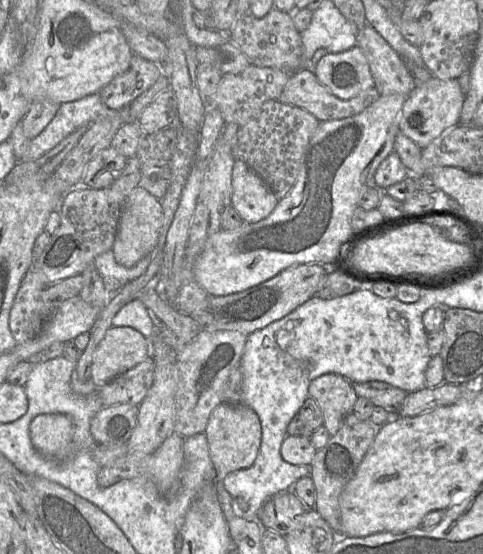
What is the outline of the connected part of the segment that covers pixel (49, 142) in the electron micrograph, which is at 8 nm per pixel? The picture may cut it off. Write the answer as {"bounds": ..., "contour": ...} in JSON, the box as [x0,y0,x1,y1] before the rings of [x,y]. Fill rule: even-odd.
{"bounds":[21,93,109,161],"contour":[[[99,93],[60,104],[51,122],[30,141],[29,148],[21,161],[31,161],[53,149],[72,132],[88,127],[109,108]]]}

